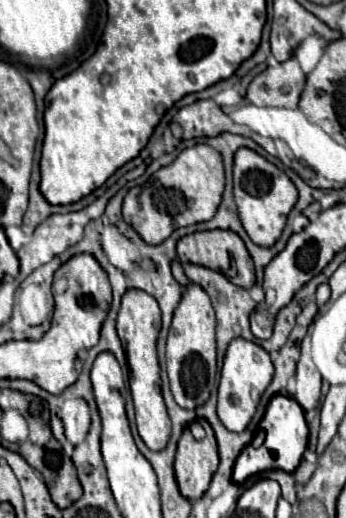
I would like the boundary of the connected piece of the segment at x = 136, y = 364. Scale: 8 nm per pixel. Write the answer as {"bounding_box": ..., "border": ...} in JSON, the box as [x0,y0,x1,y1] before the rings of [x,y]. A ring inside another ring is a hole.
{"bounding_box":[117,288,171,450],"border":[[[131,288],[123,294],[121,310],[117,315],[117,334],[127,354],[130,369],[129,386],[137,414],[137,430],[147,448],[163,450],[171,436],[171,420],[167,416],[167,408],[161,394],[161,370],[157,362],[157,336],[161,330],[161,310],[157,300],[137,288]]]}

